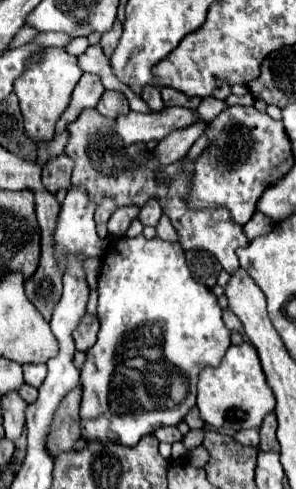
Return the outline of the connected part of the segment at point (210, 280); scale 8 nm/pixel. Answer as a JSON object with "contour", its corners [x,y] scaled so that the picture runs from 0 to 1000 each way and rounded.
{"contour":[[[632,511],[625,528],[666,577],[686,577],[699,589],[720,589],[733,581],[733,564],[753,548],[733,540],[733,528],[720,519],[699,519],[686,511]]]}

